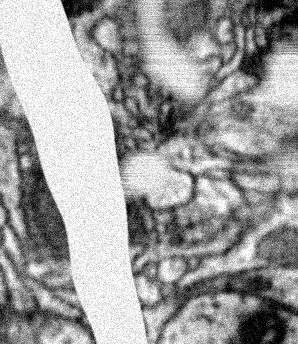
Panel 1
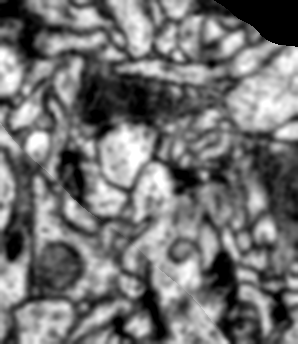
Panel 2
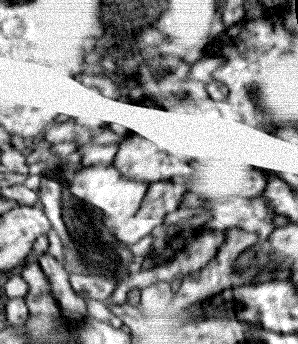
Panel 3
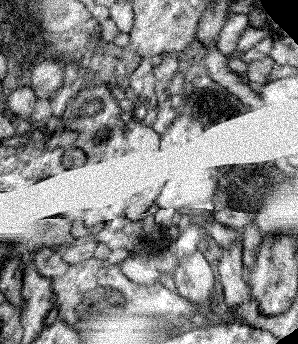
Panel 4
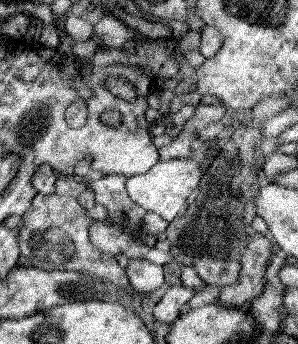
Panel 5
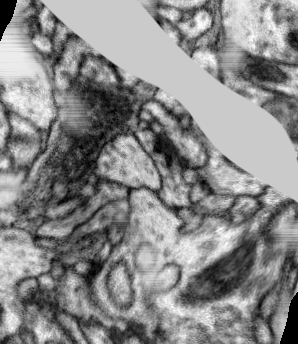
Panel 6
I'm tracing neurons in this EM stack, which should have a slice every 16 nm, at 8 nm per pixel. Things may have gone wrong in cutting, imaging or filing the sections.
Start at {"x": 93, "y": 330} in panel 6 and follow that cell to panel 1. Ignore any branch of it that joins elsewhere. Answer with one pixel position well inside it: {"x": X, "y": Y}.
{"x": 224, "y": 32}

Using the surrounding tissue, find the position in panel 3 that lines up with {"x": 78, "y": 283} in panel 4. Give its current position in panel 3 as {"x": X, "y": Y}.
{"x": 238, "y": 213}

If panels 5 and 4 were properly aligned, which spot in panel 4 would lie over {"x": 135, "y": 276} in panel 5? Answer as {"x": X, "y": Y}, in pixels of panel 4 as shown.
{"x": 187, "y": 290}

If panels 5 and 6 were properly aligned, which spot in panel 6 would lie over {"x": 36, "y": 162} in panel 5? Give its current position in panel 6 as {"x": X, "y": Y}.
{"x": 246, "y": 224}

